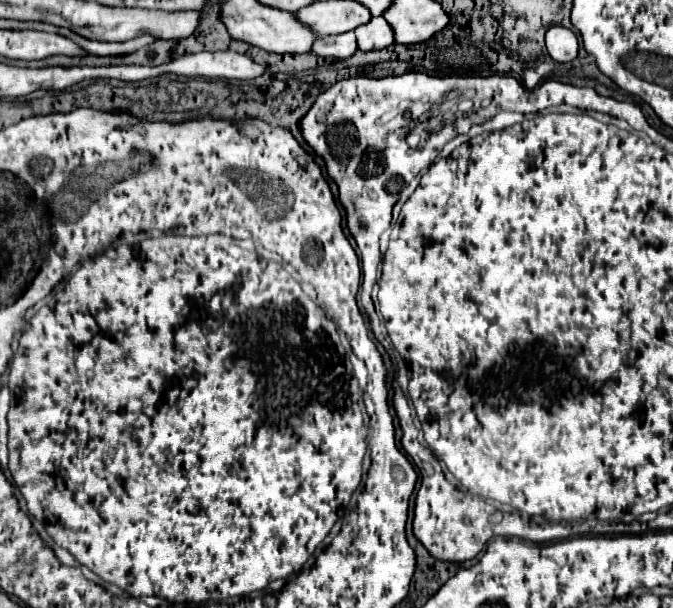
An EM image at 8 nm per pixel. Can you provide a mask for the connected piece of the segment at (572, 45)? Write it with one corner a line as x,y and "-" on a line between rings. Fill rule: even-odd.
552,26
546,32
546,50
556,62
572,62
578,56
578,38
572,30

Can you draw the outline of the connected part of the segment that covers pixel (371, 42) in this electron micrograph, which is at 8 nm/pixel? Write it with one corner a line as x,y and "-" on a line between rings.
370,18
368,24
362,24
354,30
358,38
358,50
382,50
394,44
392,28
384,18

